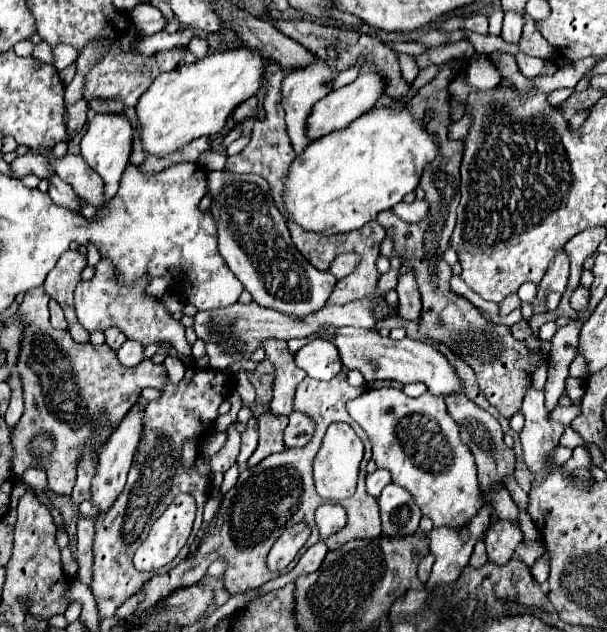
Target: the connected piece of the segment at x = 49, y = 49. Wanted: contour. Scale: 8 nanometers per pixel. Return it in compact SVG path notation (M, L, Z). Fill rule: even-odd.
M47 42L37 44L35 50L33 50L33 56L35 56L37 60L47 62L47 64L55 64L55 62L53 62L53 46L49 46Z

